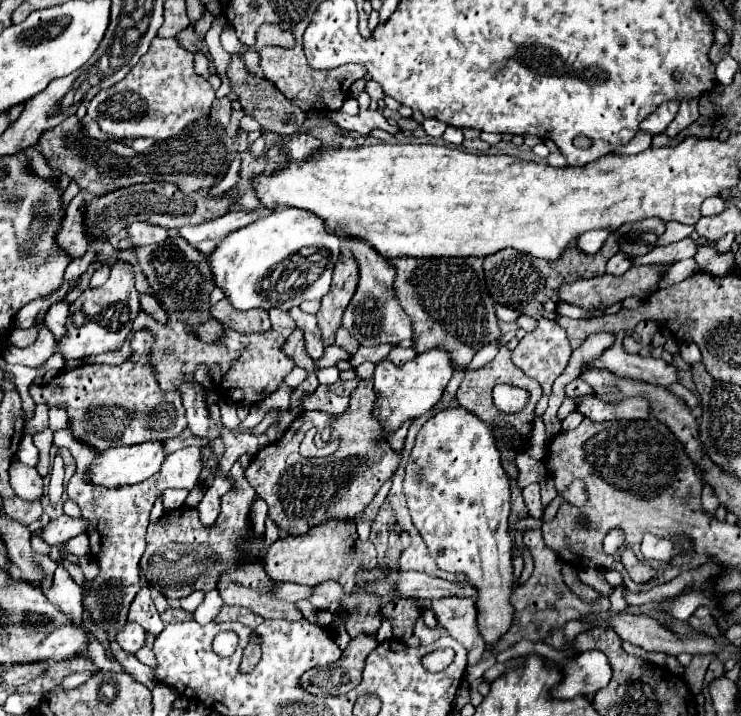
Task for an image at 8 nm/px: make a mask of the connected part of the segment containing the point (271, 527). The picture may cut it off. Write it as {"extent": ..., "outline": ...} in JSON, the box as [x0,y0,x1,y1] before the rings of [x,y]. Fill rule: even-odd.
{"extent":[264,517,280,547],"outline":[[[266,517],[266,533],[264,533],[264,545],[268,547],[272,541],[276,541],[280,537],[280,529],[276,527],[276,523],[270,519],[270,517]]]}

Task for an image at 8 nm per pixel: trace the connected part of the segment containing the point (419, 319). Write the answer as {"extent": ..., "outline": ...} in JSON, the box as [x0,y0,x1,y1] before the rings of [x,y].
{"extent":[388,257,500,367],"outline":[[[400,257],[400,259],[388,259],[388,263],[396,269],[394,295],[396,299],[400,299],[402,309],[414,323],[416,353],[442,347],[454,357],[456,365],[464,367],[472,361],[476,351],[484,347],[484,333],[486,333],[486,345],[500,339],[498,319],[484,281],[482,259]]]}

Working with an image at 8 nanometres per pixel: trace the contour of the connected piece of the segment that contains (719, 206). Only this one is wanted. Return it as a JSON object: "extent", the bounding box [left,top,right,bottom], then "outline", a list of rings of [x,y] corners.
{"extent":[701,197,724,216],"outline":[[[712,197],[701,205],[701,214],[703,216],[712,216],[720,214],[724,210],[724,200],[719,197]]]}

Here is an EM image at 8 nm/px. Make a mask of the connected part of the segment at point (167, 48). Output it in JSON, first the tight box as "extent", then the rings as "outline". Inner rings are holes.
{"extent":[88,37,214,141],"outline":[[[156,37],[148,53],[122,81],[100,91],[88,103],[88,117],[98,121],[104,133],[116,135],[124,141],[138,137],[152,137],[160,141],[178,135],[188,123],[208,117],[212,101],[214,89],[194,71],[194,55],[182,49],[174,37]]]}

